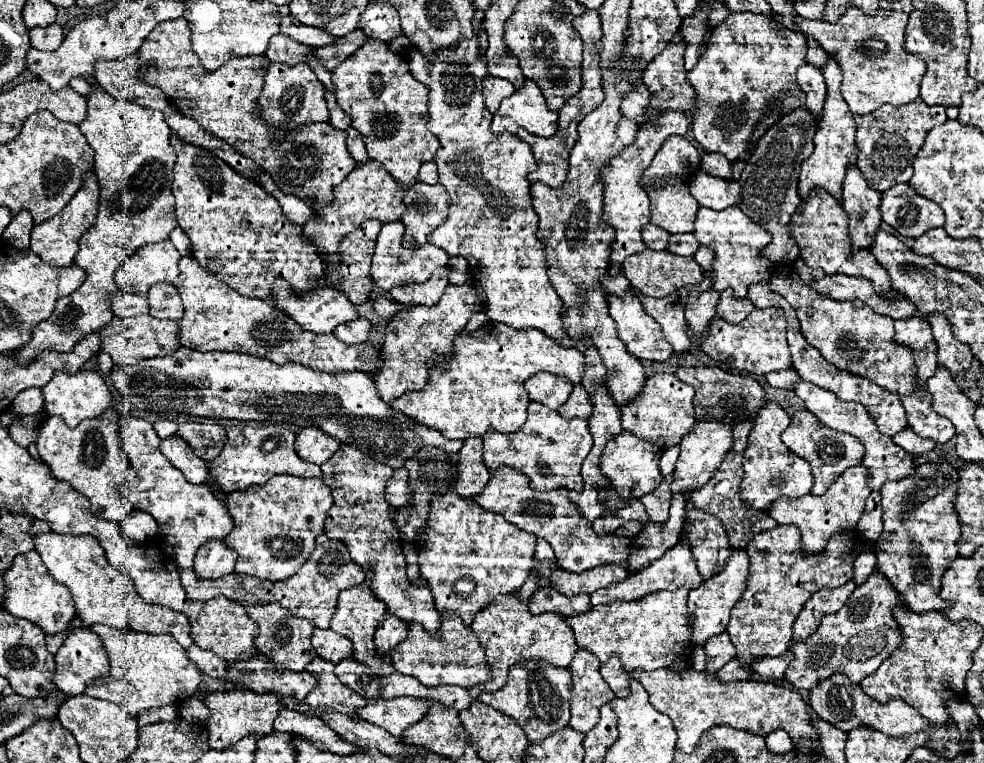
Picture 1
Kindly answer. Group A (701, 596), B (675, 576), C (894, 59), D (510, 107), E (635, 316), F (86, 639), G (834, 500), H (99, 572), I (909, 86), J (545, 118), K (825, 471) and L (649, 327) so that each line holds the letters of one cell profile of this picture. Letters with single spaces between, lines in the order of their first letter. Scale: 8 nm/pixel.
A
B
C I
D J
E L
F
G
H
K

